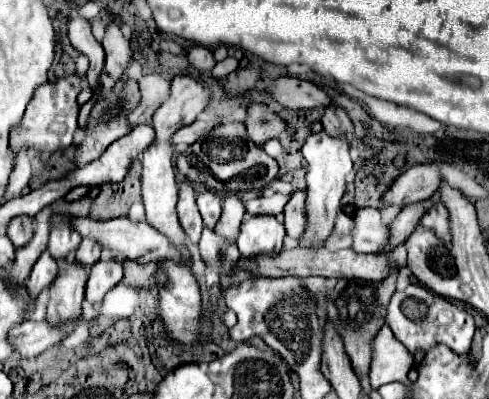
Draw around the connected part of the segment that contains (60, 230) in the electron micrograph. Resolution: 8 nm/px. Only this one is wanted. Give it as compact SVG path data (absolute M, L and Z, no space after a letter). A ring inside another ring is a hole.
M61 221L59 225L51 227L51 239L49 239L47 251L51 251L55 259L61 259L73 253L79 247L79 243L81 243L79 233L75 233L75 229L67 225L67 221Z

